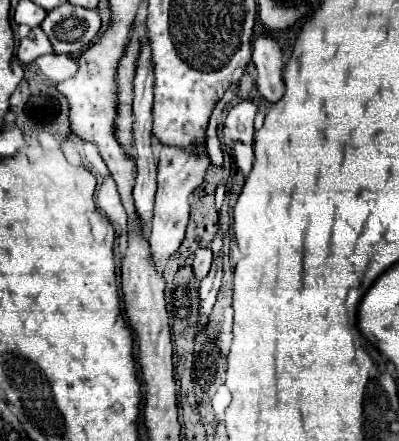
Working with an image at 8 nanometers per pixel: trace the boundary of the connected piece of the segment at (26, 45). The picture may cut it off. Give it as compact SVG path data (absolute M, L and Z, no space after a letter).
M40 26L32 28L30 34L26 38L22 38L18 44L18 58L24 64L28 64L28 62L32 62L38 56L44 56L48 52L52 52L52 44Z

